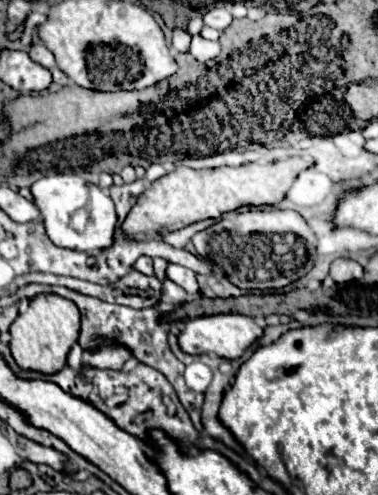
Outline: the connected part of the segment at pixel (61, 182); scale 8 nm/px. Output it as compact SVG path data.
M52 174L36 180L30 186L30 192L40 210L46 234L56 246L92 254L112 244L118 216L108 192L102 192L96 184L86 182L78 174Z

